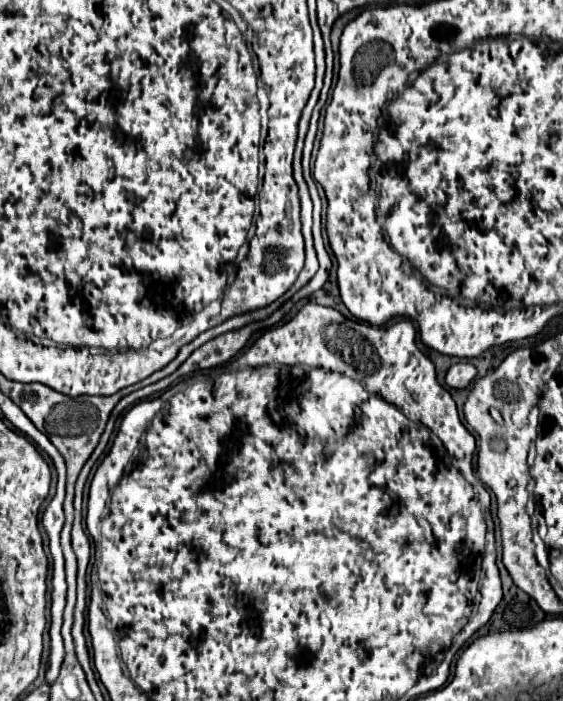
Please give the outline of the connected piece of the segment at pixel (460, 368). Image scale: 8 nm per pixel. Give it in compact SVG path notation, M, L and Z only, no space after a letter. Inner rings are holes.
M470 362L454 364L446 374L446 384L452 388L468 388L476 380L478 370Z

